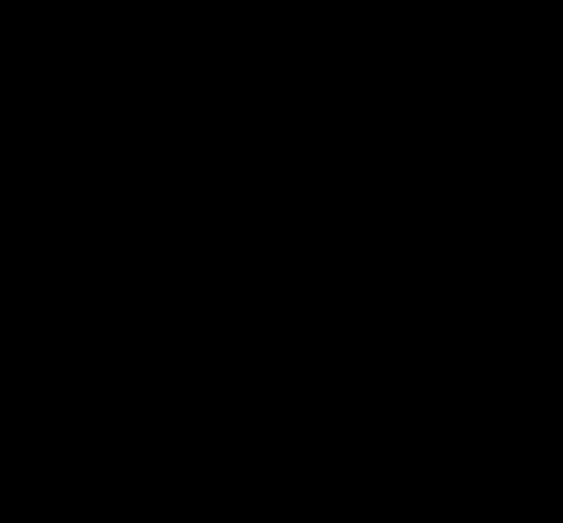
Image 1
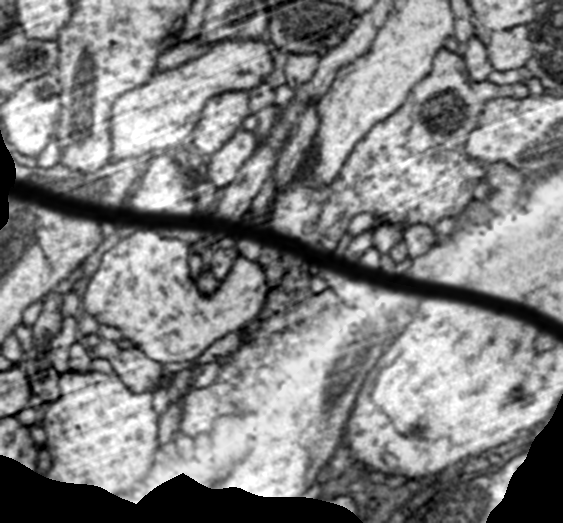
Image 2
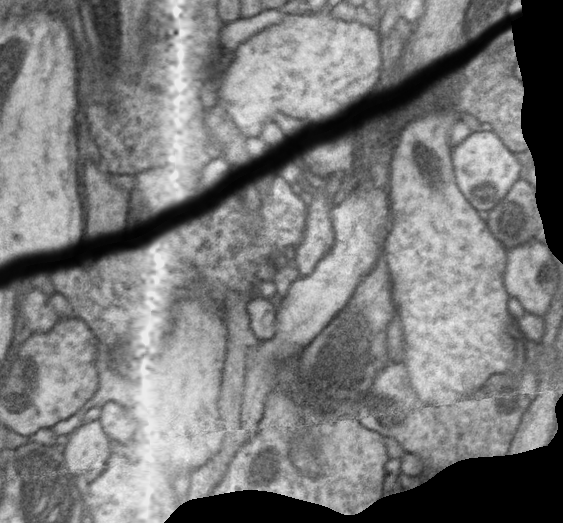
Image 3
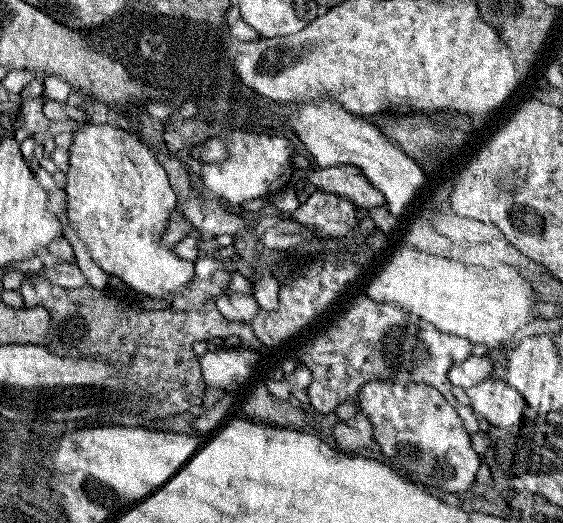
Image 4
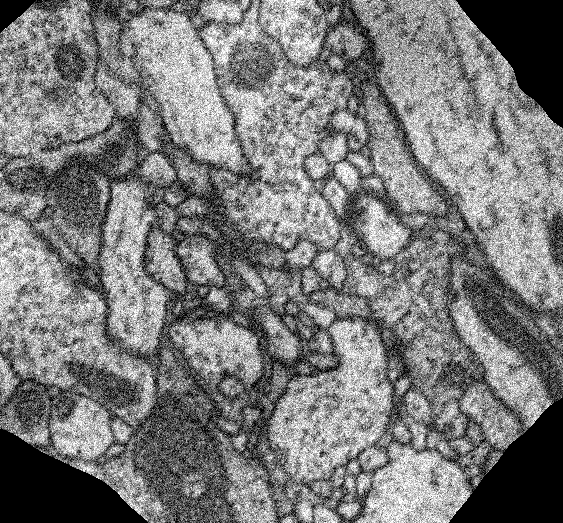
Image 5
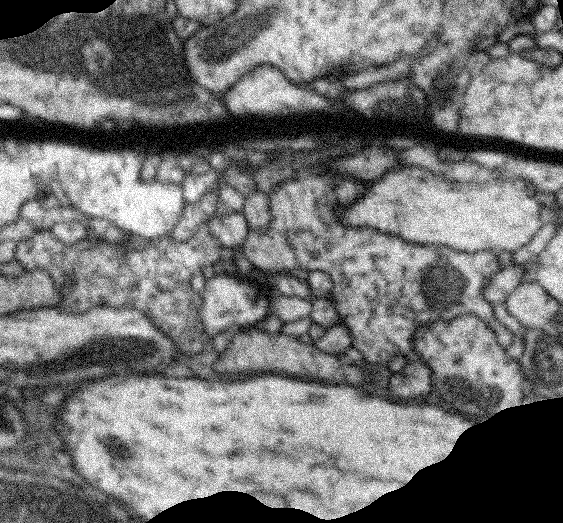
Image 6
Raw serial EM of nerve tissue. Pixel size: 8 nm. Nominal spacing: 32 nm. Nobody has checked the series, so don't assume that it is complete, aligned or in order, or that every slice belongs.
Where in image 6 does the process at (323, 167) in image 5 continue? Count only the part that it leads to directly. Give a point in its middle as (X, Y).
(319, 283)

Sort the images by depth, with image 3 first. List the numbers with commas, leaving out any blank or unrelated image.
3, 4, 5, 6, 2

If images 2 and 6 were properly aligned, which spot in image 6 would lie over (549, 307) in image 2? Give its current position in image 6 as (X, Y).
(329, 475)

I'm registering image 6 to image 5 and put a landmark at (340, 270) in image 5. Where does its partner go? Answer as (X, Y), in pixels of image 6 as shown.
(220, 234)

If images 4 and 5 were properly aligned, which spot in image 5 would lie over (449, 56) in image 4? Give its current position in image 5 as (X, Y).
(1, 274)

